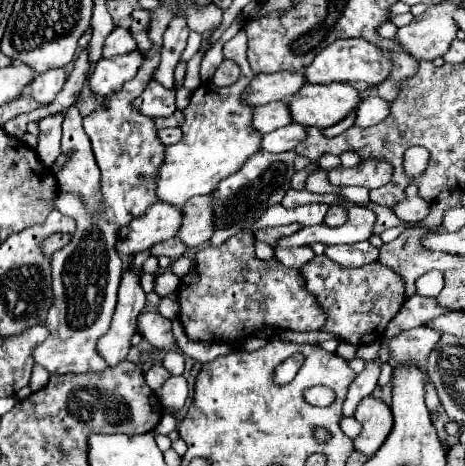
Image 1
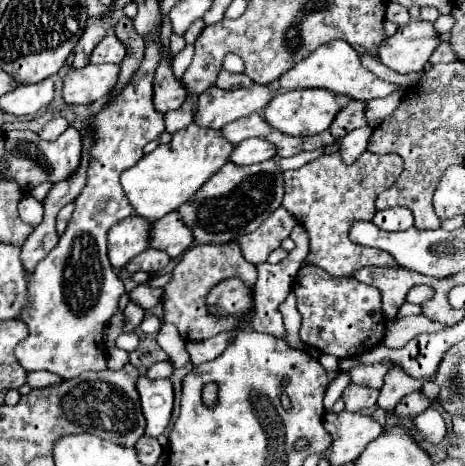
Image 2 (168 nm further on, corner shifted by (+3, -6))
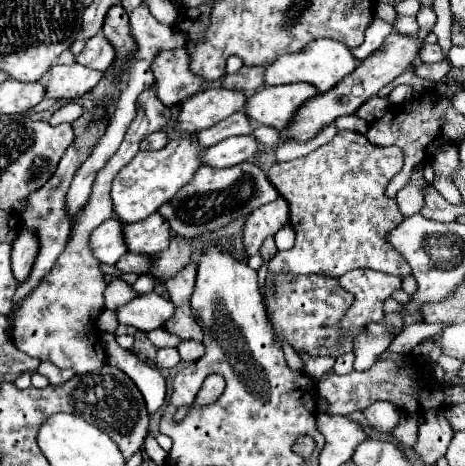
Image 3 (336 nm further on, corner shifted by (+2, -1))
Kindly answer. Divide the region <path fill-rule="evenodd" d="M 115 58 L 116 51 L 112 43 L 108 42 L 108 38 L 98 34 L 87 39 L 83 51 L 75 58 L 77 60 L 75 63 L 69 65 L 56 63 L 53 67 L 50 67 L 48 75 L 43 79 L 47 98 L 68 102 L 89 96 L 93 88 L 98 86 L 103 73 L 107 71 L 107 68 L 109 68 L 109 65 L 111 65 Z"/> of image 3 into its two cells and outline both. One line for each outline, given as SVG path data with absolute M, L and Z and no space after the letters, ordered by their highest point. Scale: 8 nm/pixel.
M98 34L86 40L83 51L75 60L87 68L105 73L115 58L116 51L112 43L102 34Z
M54 64L48 75L44 77L45 94L55 100L76 101L89 96L95 86L98 86L103 73L78 64Z

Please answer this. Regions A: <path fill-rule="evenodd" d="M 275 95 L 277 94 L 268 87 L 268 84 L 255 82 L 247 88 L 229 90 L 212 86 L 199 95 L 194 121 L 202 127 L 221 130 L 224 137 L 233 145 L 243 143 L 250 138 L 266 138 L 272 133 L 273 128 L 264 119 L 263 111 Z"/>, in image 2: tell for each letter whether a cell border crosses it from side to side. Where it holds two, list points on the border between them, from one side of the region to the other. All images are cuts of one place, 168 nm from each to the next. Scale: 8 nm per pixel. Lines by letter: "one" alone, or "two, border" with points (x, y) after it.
A: two, border (262, 114), (254, 112), (236, 118), (220, 129)

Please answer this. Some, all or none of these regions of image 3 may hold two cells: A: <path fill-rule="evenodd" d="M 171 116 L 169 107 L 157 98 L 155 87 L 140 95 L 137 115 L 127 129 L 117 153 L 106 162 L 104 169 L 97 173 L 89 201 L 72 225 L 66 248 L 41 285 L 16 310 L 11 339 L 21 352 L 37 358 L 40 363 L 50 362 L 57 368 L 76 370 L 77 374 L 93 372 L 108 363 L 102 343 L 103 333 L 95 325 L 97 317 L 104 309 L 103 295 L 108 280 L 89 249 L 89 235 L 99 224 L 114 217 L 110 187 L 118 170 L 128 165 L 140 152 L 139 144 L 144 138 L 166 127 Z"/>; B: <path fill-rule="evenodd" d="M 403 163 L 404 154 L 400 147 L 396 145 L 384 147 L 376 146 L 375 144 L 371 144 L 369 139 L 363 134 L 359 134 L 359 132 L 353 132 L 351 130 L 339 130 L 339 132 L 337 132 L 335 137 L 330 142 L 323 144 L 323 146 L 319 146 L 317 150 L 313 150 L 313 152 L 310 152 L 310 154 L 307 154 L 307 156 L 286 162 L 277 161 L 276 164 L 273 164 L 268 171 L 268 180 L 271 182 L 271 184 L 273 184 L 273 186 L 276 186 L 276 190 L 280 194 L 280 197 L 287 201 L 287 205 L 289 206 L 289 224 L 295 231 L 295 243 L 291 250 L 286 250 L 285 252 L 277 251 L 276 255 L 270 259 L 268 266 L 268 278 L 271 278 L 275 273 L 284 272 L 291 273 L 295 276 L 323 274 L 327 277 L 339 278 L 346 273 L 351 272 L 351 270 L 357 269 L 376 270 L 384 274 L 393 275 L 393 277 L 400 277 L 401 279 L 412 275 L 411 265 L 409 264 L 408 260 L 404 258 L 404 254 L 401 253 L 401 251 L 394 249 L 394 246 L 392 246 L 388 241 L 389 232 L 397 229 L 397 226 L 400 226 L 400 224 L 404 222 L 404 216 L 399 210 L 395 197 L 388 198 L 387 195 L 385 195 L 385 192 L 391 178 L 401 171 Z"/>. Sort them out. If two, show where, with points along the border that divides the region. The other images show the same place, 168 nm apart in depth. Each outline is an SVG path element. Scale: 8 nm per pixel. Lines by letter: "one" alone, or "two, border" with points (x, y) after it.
A: one
B: one

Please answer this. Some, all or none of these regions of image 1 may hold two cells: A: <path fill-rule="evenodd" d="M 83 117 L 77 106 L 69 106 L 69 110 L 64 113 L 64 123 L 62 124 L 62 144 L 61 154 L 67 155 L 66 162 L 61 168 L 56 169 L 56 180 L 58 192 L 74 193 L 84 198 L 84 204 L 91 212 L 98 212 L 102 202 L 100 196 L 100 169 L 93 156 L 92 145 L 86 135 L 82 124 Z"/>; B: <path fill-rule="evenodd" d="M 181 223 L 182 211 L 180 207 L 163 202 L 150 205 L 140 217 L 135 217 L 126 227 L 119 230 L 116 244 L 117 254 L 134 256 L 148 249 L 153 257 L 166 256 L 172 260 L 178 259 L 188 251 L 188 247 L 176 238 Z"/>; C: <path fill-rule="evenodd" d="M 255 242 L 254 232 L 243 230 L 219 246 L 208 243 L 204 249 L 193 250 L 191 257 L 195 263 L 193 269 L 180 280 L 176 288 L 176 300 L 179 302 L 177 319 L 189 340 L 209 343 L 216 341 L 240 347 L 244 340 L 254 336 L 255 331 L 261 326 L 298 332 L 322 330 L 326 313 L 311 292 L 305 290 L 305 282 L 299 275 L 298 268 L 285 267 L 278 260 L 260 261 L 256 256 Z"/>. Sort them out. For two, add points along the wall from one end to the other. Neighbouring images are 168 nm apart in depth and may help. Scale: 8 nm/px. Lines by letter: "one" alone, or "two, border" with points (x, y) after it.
A: one
B: two, border (175, 238), (162, 240), (153, 244), (149, 249)
C: one

